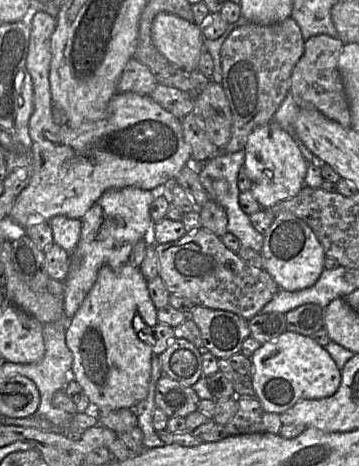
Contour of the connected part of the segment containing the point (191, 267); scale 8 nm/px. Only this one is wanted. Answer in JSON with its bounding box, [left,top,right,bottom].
[157,228,280,321]

